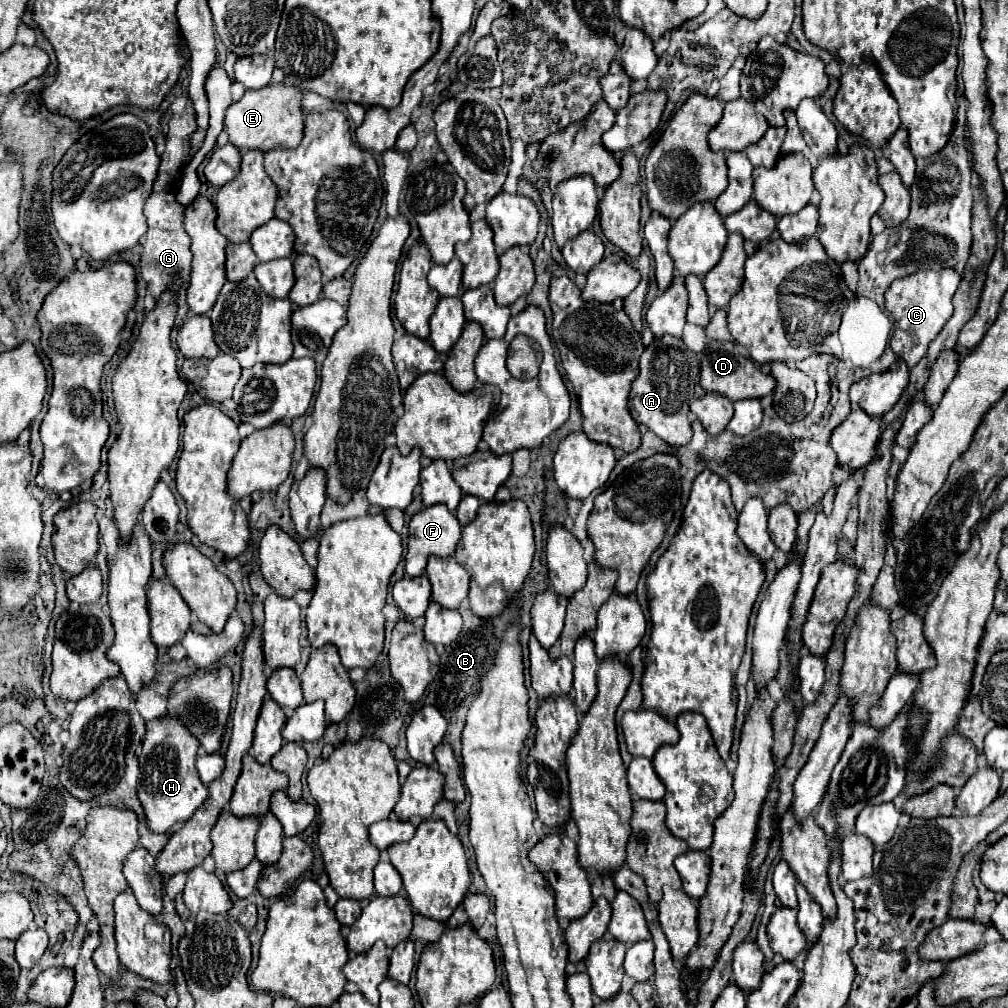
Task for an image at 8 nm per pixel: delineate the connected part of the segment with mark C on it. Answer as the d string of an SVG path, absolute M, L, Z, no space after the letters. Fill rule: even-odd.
M955 268L919 270L917 274L895 280L885 292L885 306L895 316L895 330L889 344L909 368L925 356L929 342L937 338L947 320L953 316L953 294L957 292L959 282L961 274Z

